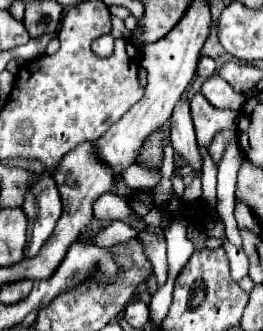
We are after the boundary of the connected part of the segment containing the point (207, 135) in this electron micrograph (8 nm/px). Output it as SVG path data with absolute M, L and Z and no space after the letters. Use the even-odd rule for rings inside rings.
M196 93L192 97L190 107L192 107L192 121L196 127L198 145L208 147L218 131L235 127L238 112L212 107L202 93Z

